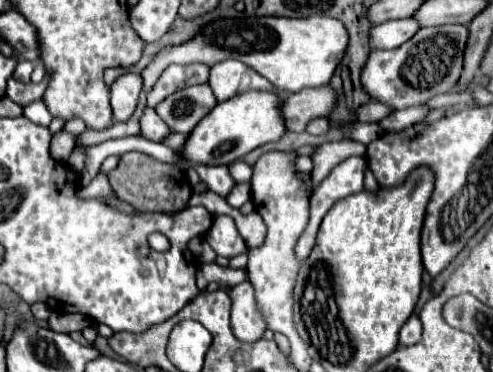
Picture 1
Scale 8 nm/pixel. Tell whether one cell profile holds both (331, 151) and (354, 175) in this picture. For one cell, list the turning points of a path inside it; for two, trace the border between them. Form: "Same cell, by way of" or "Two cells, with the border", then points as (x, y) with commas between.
Two cells, with the border (313, 187), (318, 187), (318, 184), (332, 171), (332, 168), (346, 160), (346, 158), (355, 155), (365, 157)

